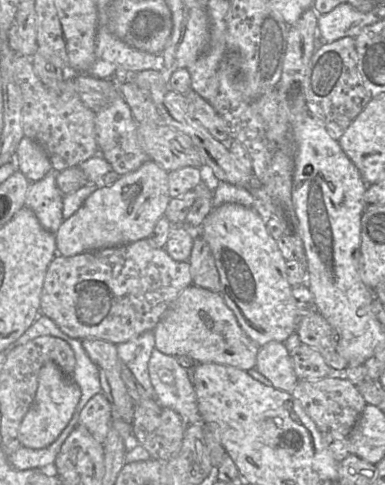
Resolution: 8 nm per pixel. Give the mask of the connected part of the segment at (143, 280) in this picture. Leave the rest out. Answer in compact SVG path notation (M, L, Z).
M142 239L74 256L57 255L46 272L40 312L50 318L69 337L79 340L99 339L118 345L153 330L180 293L192 284L188 262L176 261L165 248L155 248L147 239Z

